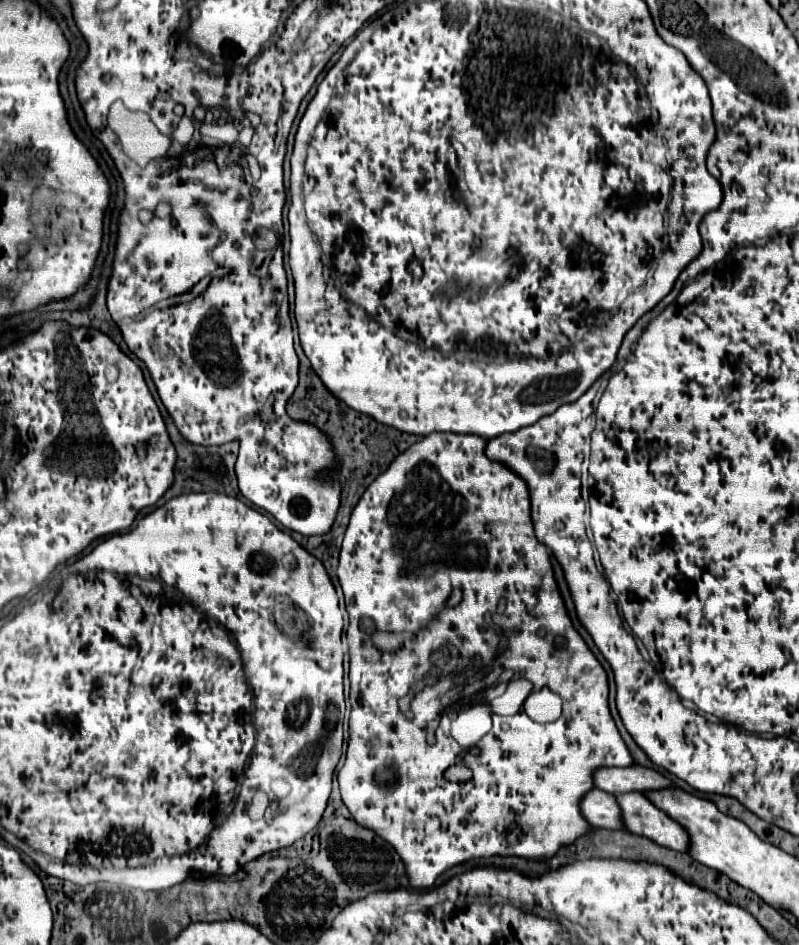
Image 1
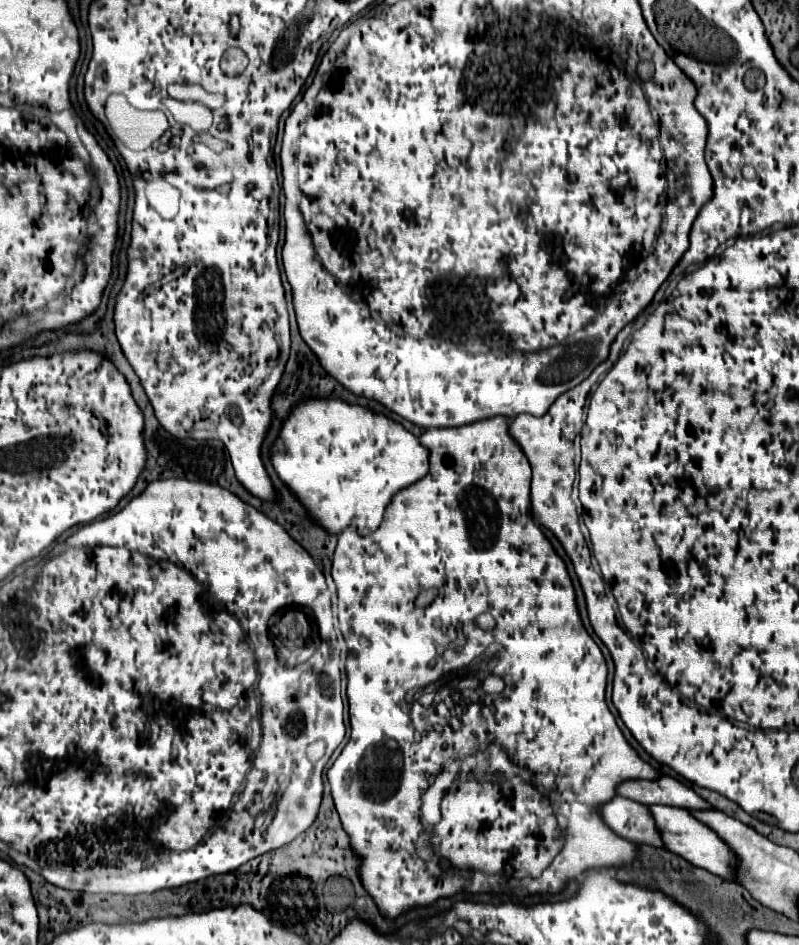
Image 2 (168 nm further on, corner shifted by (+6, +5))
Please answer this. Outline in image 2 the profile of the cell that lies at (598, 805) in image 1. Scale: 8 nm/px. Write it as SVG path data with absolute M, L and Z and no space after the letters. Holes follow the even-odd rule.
M615 796L607 804L601 804L599 812L603 822L621 838L637 844L653 844L659 848L663 846L659 832L653 824L653 816L639 802Z

